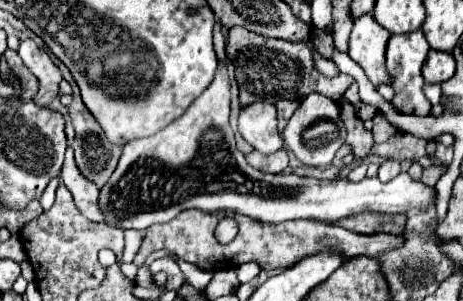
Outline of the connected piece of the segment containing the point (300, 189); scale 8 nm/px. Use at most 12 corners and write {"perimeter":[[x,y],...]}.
{"perimeter":[[229,77],[129,141],[105,221],[185,209],[333,223],[435,205],[409,173],[381,183],[253,169],[229,127]]}

